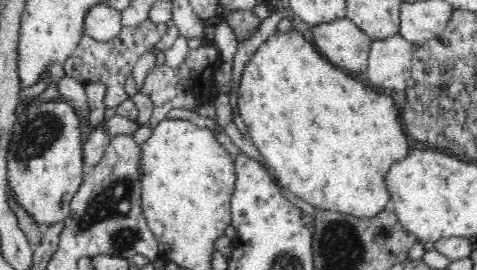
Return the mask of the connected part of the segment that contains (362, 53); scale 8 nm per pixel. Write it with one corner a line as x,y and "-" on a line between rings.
347,16
311,28
315,46
328,61
343,70
361,73
367,70
374,40

